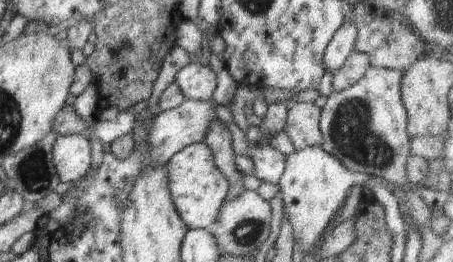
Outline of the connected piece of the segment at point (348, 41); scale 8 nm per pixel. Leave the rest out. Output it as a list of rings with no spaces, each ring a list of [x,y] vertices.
[[[353,21],[345,22],[345,25],[341,25],[335,31],[324,51],[322,63],[325,70],[335,72],[343,67],[347,57],[355,50],[357,34],[358,31]]]

